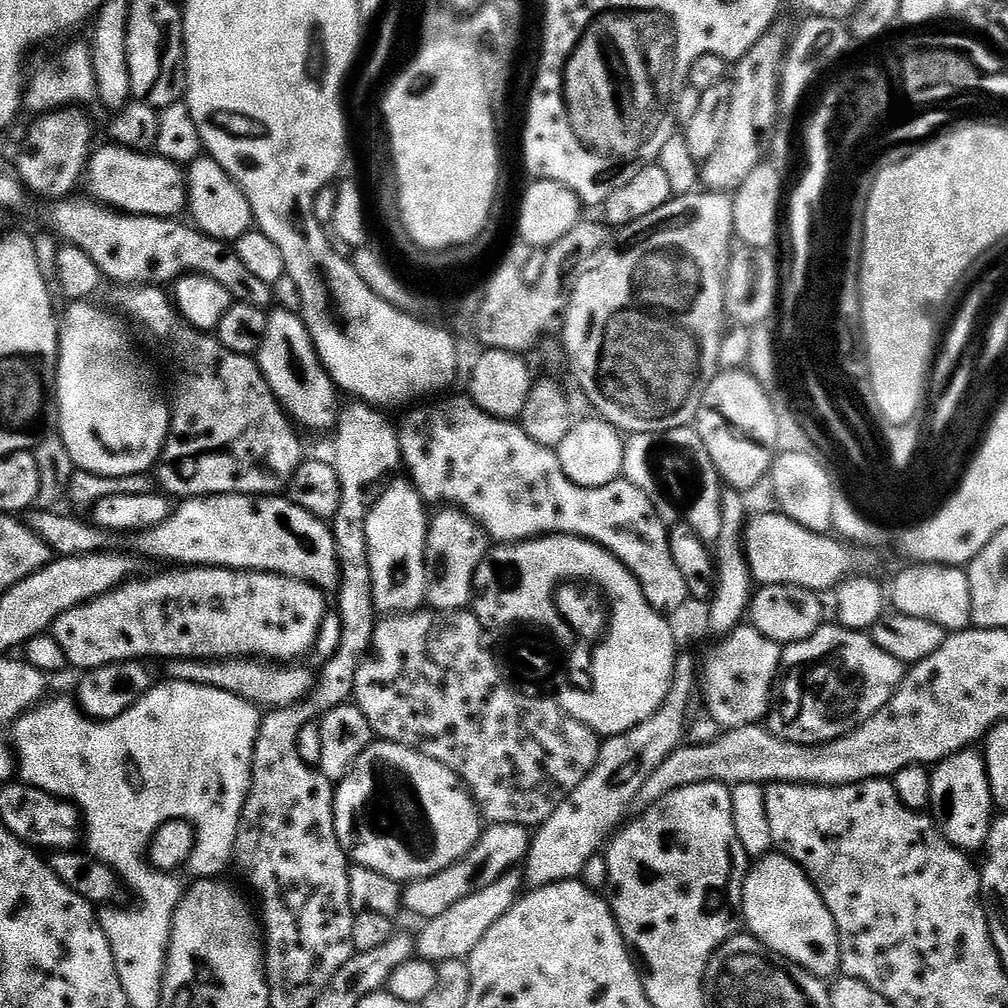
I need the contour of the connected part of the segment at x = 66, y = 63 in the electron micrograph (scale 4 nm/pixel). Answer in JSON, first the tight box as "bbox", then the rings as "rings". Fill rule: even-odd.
{"bbox":[24,40,97,114],"rings":[[[76,40],[68,49],[48,52],[45,56],[33,55],[26,72],[24,104],[32,114],[47,114],[58,108],[88,106],[97,99],[96,71],[92,65],[92,50],[87,43]]]}

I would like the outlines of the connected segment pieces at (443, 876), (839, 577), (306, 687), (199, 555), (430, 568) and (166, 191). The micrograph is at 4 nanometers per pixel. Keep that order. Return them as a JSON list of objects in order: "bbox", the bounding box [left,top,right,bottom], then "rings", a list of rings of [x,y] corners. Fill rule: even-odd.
[{"bbox":[403,824,531,922],"rings":[[[488,824],[481,831],[478,842],[458,862],[446,866],[446,870],[438,874],[421,880],[409,880],[403,885],[403,911],[421,916],[421,921],[424,922],[438,918],[438,914],[450,910],[450,906],[455,906],[457,902],[462,902],[462,898],[470,898],[470,894],[490,886],[490,882],[498,882],[504,872],[523,865],[531,845],[529,829],[517,824]]]},{"bbox":[744,510,857,594],"rings":[[[780,510],[773,511],[764,512],[761,516],[753,515],[744,525],[744,557],[748,560],[748,568],[757,585],[789,584],[824,594],[827,588],[835,589],[857,571],[856,552],[847,543],[828,534],[812,533]]]},{"bbox":[163,658,314,709],"rings":[[[260,658],[239,660],[170,660],[163,665],[165,677],[178,682],[201,684],[211,688],[221,688],[230,694],[242,697],[265,709],[285,708],[304,699],[314,687],[314,672],[300,666],[281,666],[276,662],[265,662]]]},{"bbox":[127,494,340,594],"rings":[[[280,494],[190,496],[181,499],[164,522],[133,532],[127,539],[127,547],[137,557],[169,560],[172,566],[277,572],[313,584],[325,594],[335,593],[340,586],[340,563],[331,527]]]},{"bbox":[426,506,490,612],"rings":[[[448,506],[437,512],[440,513],[431,517],[428,526],[426,604],[438,612],[463,612],[473,603],[472,580],[490,551],[490,541],[483,528],[460,509]]]},{"bbox":[86,142,188,218],"rings":[[[108,142],[105,148],[97,147],[93,151],[86,169],[87,195],[91,199],[115,208],[117,212],[131,212],[134,216],[163,216],[176,218],[185,211],[188,202],[188,186],[181,165],[157,154],[147,156],[147,151],[121,147],[115,142]]]}]

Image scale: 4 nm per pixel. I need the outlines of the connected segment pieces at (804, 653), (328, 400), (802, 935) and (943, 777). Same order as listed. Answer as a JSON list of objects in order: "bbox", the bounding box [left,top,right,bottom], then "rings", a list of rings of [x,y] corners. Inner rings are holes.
[{"bbox":[766,623,906,744],"rings":[[[825,623],[813,636],[806,638],[802,642],[794,642],[787,645],[782,652],[782,675],[778,680],[778,699],[775,701],[774,707],[771,709],[770,715],[766,720],[766,727],[773,736],[789,740],[795,744],[825,744],[831,740],[842,738],[846,734],[850,734],[858,726],[865,724],[878,710],[882,710],[882,706],[886,706],[886,702],[896,693],[896,689],[900,686],[900,681],[906,675],[905,665],[900,663],[898,658],[894,658],[890,654],[886,654],[886,650],[882,650],[876,645],[871,635],[865,634],[863,631],[856,631],[841,627],[839,623]]]},{"bbox":[254,307,338,432],"rings":[[[281,307],[269,311],[264,341],[254,359],[280,407],[301,429],[309,428],[312,432],[335,429],[338,389],[331,374],[324,368],[324,363],[320,361],[310,330],[304,325],[303,315]]]},{"bbox":[742,850,840,978],"rings":[[[779,850],[761,856],[744,876],[742,920],[769,952],[821,978],[840,972],[840,935],[834,918],[808,875]]]},{"bbox":[930,750,994,854],"rings":[[[976,750],[956,752],[931,769],[932,803],[930,815],[939,832],[949,844],[962,852],[976,854],[988,842],[994,819],[994,805],[990,794],[990,778],[983,755]]]}]

